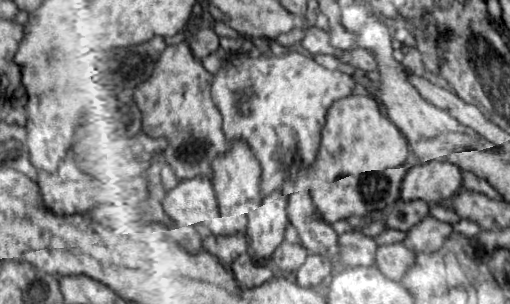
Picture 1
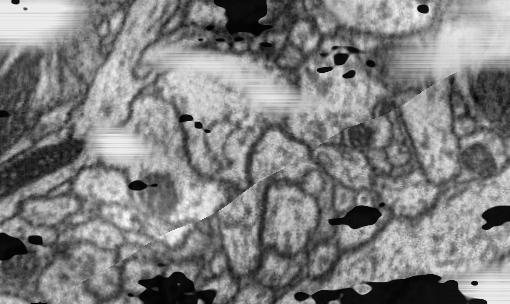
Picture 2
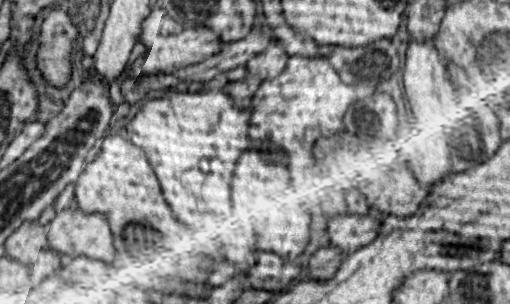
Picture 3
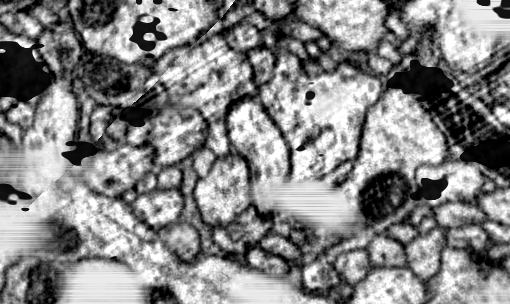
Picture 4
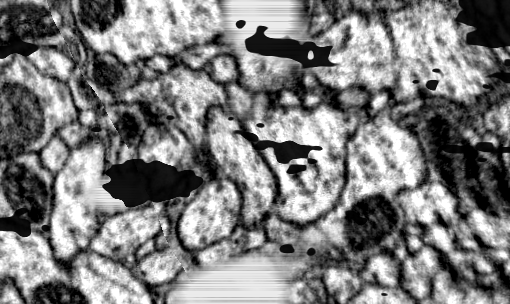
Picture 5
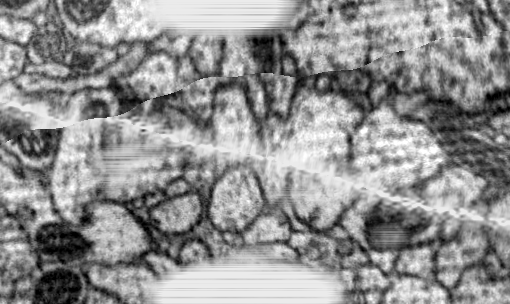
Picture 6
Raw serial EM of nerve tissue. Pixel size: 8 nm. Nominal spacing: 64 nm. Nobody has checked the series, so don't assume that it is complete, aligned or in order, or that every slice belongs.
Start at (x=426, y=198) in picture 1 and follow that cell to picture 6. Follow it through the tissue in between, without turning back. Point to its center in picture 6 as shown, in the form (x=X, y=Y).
(x=456, y=187)

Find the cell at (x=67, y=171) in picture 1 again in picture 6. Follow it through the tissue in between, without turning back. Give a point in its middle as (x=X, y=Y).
(x=134, y=177)

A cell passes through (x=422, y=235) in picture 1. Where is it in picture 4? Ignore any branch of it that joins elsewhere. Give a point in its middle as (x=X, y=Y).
(x=469, y=236)

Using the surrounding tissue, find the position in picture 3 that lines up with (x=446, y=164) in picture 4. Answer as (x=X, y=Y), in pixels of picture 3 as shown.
(x=76, y=215)

